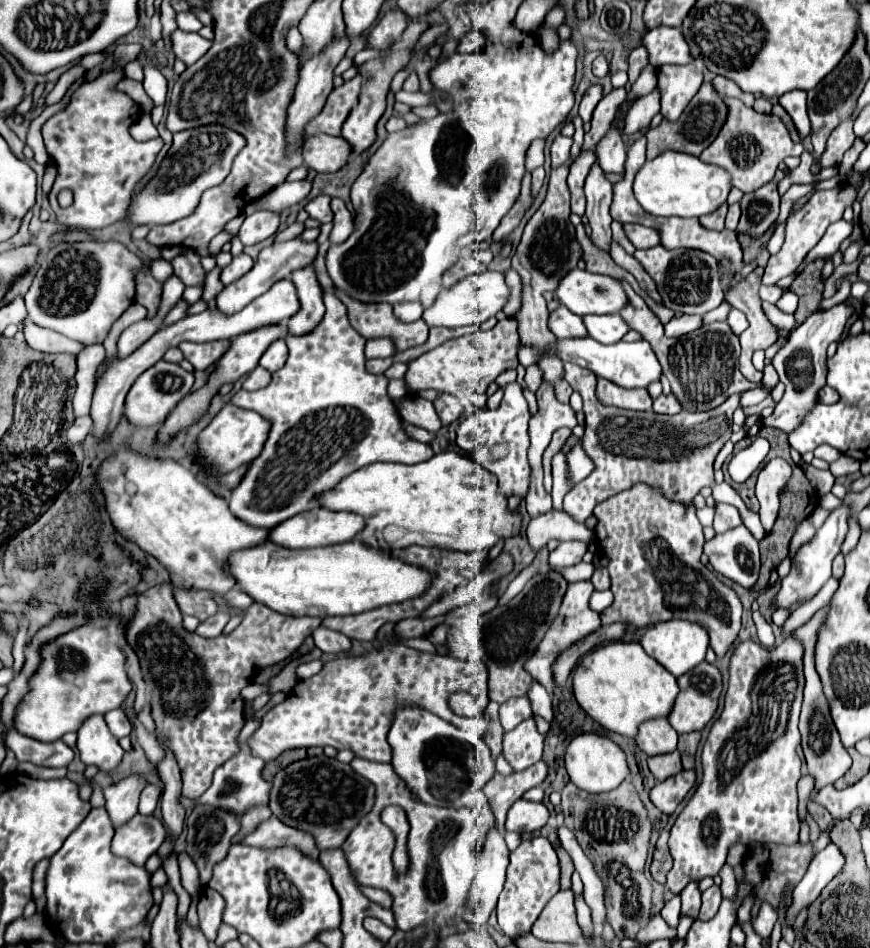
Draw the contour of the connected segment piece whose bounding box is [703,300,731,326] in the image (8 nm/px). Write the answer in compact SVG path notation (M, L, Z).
M724 300L719 307L704 314L703 326L715 321L725 321L730 310L731 306Z

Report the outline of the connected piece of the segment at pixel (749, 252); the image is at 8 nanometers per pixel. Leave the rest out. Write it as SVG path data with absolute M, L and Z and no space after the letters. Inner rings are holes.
M775 223L771 225L771 229L765 231L763 237L751 239L751 237L747 237L747 235L743 235L743 233L739 235L739 243L743 245L743 255L745 255L743 259L745 259L745 263L757 263L757 267L765 267L765 265L767 265L769 260L767 243L769 243L773 231L775 231Z

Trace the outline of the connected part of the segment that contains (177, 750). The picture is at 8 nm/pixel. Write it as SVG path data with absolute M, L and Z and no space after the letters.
M169 583L149 589L137 597L135 615L127 621L127 643L131 643L135 649L147 647L147 657L141 657L141 669L143 681L147 683L151 715L157 725L157 737L165 741L181 769L183 797L201 797L211 785L213 771L239 753L237 737L245 725L245 701L241 697L241 689L253 681L255 671L291 657L319 625L319 617L281 617L281 613L273 613L271 609L265 609L265 605L253 603L235 631L205 639L183 627L183 617L173 599L173 589Z

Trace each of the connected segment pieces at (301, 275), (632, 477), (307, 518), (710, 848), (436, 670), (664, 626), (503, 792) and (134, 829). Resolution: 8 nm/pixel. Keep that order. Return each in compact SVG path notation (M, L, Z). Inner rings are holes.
M311 265L295 271L291 281L297 287L297 295L301 301L301 313L297 313L297 317L291 317L285 323L287 333L289 335L307 335L321 323L321 319L325 315L323 291L321 291L321 285L319 285Z
M565 365L565 381L581 393L583 397L583 411L585 411L585 435L581 437L581 447L583 451L591 457L595 469L583 479L579 481L565 497L563 505L565 505L565 511L579 523L583 523L587 517L591 517L593 513L593 507L601 501L605 501L607 497L611 495L617 495L621 491L627 491L631 489L633 485L637 485L639 481L645 483L647 487L651 489L659 489L661 495L669 501L675 501L683 507L692 503L695 493L699 493L701 487L713 487L715 489L714 500L717 503L728 503L739 509L739 515L741 515L741 521L743 525L753 533L753 537L759 541L761 537L765 537L765 531L761 529L761 523L757 521L757 513L749 511L747 505L743 503L743 499L737 495L737 491L731 487L725 481L718 485L715 485L713 481L713 461L719 453L719 449L725 445L725 441L729 441L731 437L731 415L733 411L739 407L739 401L725 401L721 403L719 407L715 409L709 409L709 411L681 411L677 415L657 415L655 411L625 411L625 409L617 409L617 407L605 407L597 401L595 397L595 375L593 371L589 369L581 369L579 365Z
M309 509L305 513L299 513L297 517L287 519L285 523L273 527L269 531L269 541L277 543L281 547L293 547L293 549L305 549L305 547L323 547L323 545L335 545L335 543L345 543L357 537L357 533L363 527L363 517L357 517L353 513L337 513L337 511L327 511L327 509Z
M795 633L773 649L765 649L757 641L735 645L723 711L711 725L701 751L701 783L669 831L673 867L665 887L675 895L689 881L717 875L733 843L797 843L797 781L801 777L797 721L803 685L803 645Z
M385 645L375 653L367 653L363 657L339 657L323 665L323 669L309 677L297 681L297 685L291 689L287 699L279 705L275 705L269 713L265 713L259 729L247 739L247 745L251 753L265 763L277 759L283 751L287 749L299 749L299 747L335 747L337 751L341 749L351 749L355 757L363 757L369 761L377 763L387 763L391 759L391 749L387 745L387 731L393 723L393 709L391 705L417 705L421 709L439 716L445 721L449 721L455 727L463 727L461 717L451 713L447 705L447 697L455 691L469 691L479 707L485 709L485 691L487 691L487 669L481 659L469 659L469 661L459 661L447 655L429 655L421 653L403 645Z
M671 619L671 621L661 621L661 623L647 627L639 643L645 649L645 653L657 659L669 673L673 673L675 677L681 677L683 673L687 673L699 661L705 659L705 651L709 647L709 635L697 623L689 623L683 619Z
M539 761L537 765L531 765L529 769L521 771L521 773L513 773L513 775L499 775L495 773L493 781L489 781L489 785L485 785L485 797L489 801L489 807L501 827L501 831L505 833L505 815L509 811L509 807L521 799L521 795L531 789L537 787L545 781L547 777L547 763Z
M137 815L115 831L111 849L135 865L145 865L145 861L159 849L161 841L165 841L165 827L161 819L153 815Z

